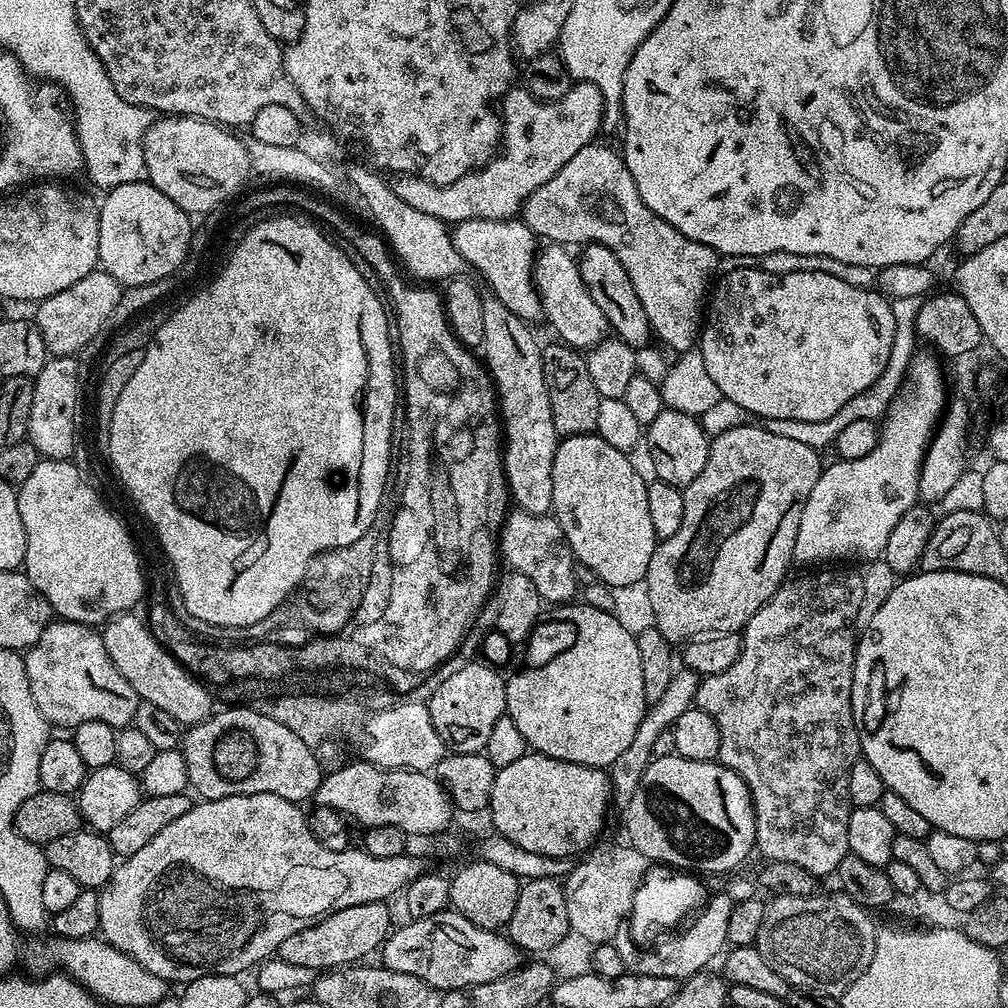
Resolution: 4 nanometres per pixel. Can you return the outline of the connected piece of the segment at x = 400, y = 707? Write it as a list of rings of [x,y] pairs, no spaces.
[[[401,702],[392,709],[369,715],[363,725],[363,759],[379,768],[407,768],[409,772],[431,773],[436,763],[446,755],[446,746],[434,730],[427,703]]]

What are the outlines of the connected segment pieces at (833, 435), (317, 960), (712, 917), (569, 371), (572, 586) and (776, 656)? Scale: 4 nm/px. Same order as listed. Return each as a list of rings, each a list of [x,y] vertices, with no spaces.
[[[897,327],[892,353],[886,362],[886,370],[882,370],[880,377],[865,392],[860,392],[854,398],[850,398],[850,402],[846,402],[846,406],[842,406],[842,410],[838,410],[838,414],[830,414],[830,418],[826,418],[822,422],[794,422],[786,418],[769,420],[766,427],[770,430],[770,434],[782,434],[782,438],[794,438],[794,442],[803,442],[805,446],[825,450],[824,448],[831,449],[835,445],[842,426],[846,426],[851,420],[876,420],[878,416],[876,408],[890,407],[892,399],[896,396],[896,391],[901,391],[904,377],[914,360],[912,340],[914,341],[914,332],[911,327]]]
[[[385,901],[366,902],[362,906],[346,906],[346,910],[338,910],[326,918],[322,918],[314,926],[306,926],[306,930],[298,930],[298,934],[290,934],[282,946],[278,946],[275,955],[290,966],[314,967],[319,970],[331,970],[364,962],[372,951],[379,949],[388,938],[388,933],[393,931],[392,912]]]
[[[720,890],[717,896],[709,895],[706,903],[699,909],[698,915],[695,917],[697,920],[681,936],[676,936],[673,940],[664,940],[660,945],[657,943],[651,950],[645,950],[637,945],[632,940],[629,929],[624,926],[620,927],[614,943],[618,948],[618,953],[622,956],[622,961],[625,962],[627,971],[634,976],[650,974],[654,978],[674,978],[678,982],[687,980],[695,972],[705,971],[711,965],[708,963],[716,955],[719,957],[728,944],[726,926],[730,922],[730,910],[733,903],[727,891]]]
[[[555,342],[542,352],[546,394],[550,394],[550,414],[554,418],[554,430],[557,437],[591,436],[598,426],[598,406],[601,397],[594,390],[594,381],[590,378],[588,361],[577,349],[563,342]]]
[[[519,510],[509,511],[498,528],[498,552],[501,557],[504,555],[511,571],[526,574],[526,578],[534,582],[541,601],[548,603],[549,600],[550,603],[556,604],[555,606],[564,606],[577,599],[577,561],[555,516],[535,516]]]
[[[820,572],[817,576],[800,576],[797,580],[789,579],[780,585],[780,589],[770,597],[758,610],[754,610],[754,618],[746,622],[740,638],[740,653],[734,666],[722,670],[722,674],[705,676],[698,686],[695,707],[701,708],[718,726],[720,735],[719,763],[726,765],[734,774],[746,782],[752,795],[754,818],[756,819],[755,851],[769,860],[796,860],[798,866],[810,870],[810,874],[821,878],[831,877],[842,858],[850,855],[846,826],[850,822],[852,803],[848,801],[846,778],[850,778],[850,766],[861,759],[860,735],[856,729],[856,719],[852,713],[852,679],[854,678],[854,662],[856,661],[856,645],[858,643],[858,606],[862,606],[862,575],[857,572]]]

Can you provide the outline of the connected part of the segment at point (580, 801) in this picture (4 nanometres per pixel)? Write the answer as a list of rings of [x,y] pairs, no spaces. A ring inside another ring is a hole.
[[[529,751],[518,762],[496,769],[487,811],[492,812],[492,824],[496,827],[493,829],[510,838],[514,846],[534,850],[534,854],[576,858],[587,853],[599,838],[608,804],[610,808],[612,803],[612,782],[605,769],[562,762]]]

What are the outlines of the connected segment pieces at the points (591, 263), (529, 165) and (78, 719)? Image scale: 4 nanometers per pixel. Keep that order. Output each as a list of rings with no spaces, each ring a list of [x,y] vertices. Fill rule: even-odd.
[[[601,244],[583,245],[584,252],[578,256],[578,263],[582,281],[594,298],[594,303],[605,315],[609,329],[614,333],[615,339],[626,342],[635,349],[643,348],[653,339],[650,318],[646,318],[646,310],[642,310],[642,301],[634,291],[634,282],[630,282],[630,274],[618,262],[614,250],[610,250]],[[616,331],[616,332],[615,332]]]
[[[576,82],[567,94],[557,100],[536,100],[528,89],[513,86],[498,104],[502,121],[502,147],[483,168],[467,172],[449,184],[432,184],[417,176],[397,175],[391,181],[394,194],[430,214],[430,218],[443,220],[449,226],[466,222],[470,218],[510,220],[521,211],[524,199],[538,186],[546,186],[578,150],[597,139],[596,131],[606,120],[604,99],[598,86]]]
[[[53,619],[42,630],[38,642],[23,653],[26,678],[30,678],[30,694],[49,725],[61,724],[65,730],[77,728],[82,722],[106,722],[114,729],[127,728],[136,719],[136,708],[141,699],[136,695],[134,686],[118,674],[110,654],[106,654],[103,635],[93,625],[79,624],[73,620]]]

